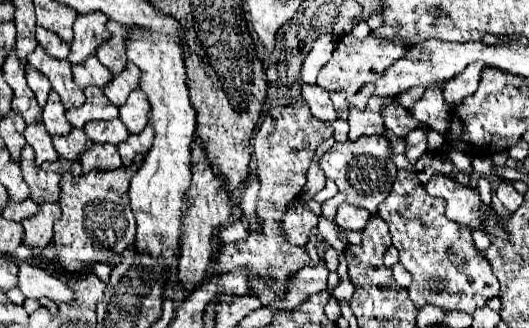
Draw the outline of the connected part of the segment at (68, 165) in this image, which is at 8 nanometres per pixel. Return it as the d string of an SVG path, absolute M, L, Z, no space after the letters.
M59 158L59 160L55 160L55 162L45 162L41 168L43 168L43 170L53 170L53 172L73 170L75 176L81 174L81 164L79 164L79 160L65 160L65 158Z

